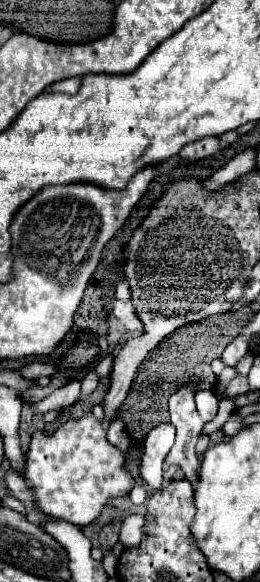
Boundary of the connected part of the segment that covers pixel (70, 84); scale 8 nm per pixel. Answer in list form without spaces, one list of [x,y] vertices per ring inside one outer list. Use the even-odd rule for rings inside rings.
[[[72,77],[72,79],[62,79],[62,81],[56,81],[52,83],[50,87],[46,87],[48,93],[76,93],[80,89],[80,83],[82,83],[82,77]]]

